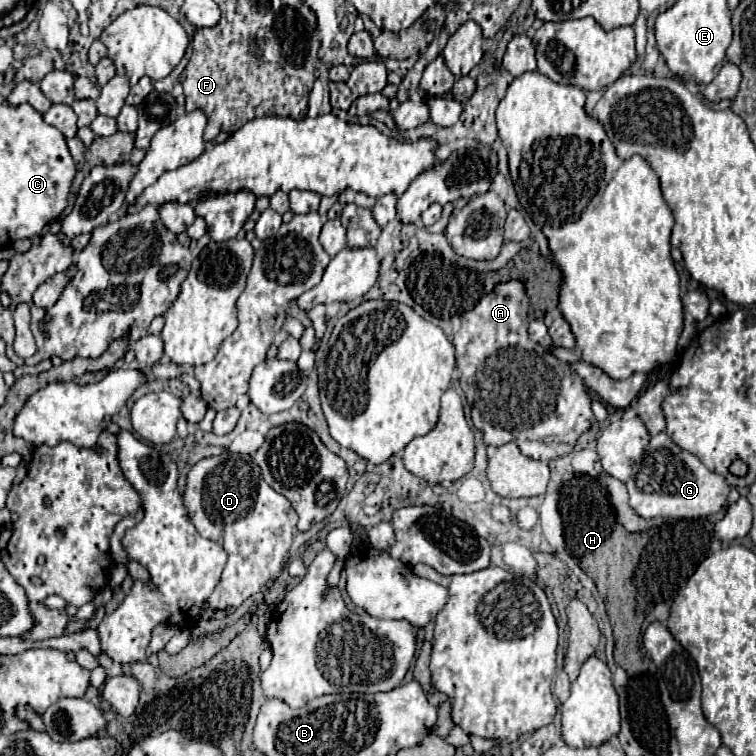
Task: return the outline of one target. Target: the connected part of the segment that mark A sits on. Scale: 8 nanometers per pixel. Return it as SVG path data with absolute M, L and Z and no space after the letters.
M507 281L507 283L499 283L495 285L495 289L491 293L487 293L471 311L463 313L461 315L461 329L459 333L455 335L453 339L453 345L457 349L457 369L461 371L461 381L467 381L467 385L473 385L475 389L475 395L473 395L473 405L471 405L471 417L473 417L473 425L483 433L483 441L485 445L495 445L495 447L501 447L505 443L517 443L519 449L531 457L531 459L557 459L557 457L563 457L563 455L569 455L577 443L577 439L589 431L589 427L593 425L595 417L591 413L591 399L589 395L585 393L585 385L581 381L581 377L577 377L577 373L573 373L571 365L569 363L563 363L559 361L551 351L543 349L539 343L531 341L529 339L529 297L525 293L525 285L521 281Z

